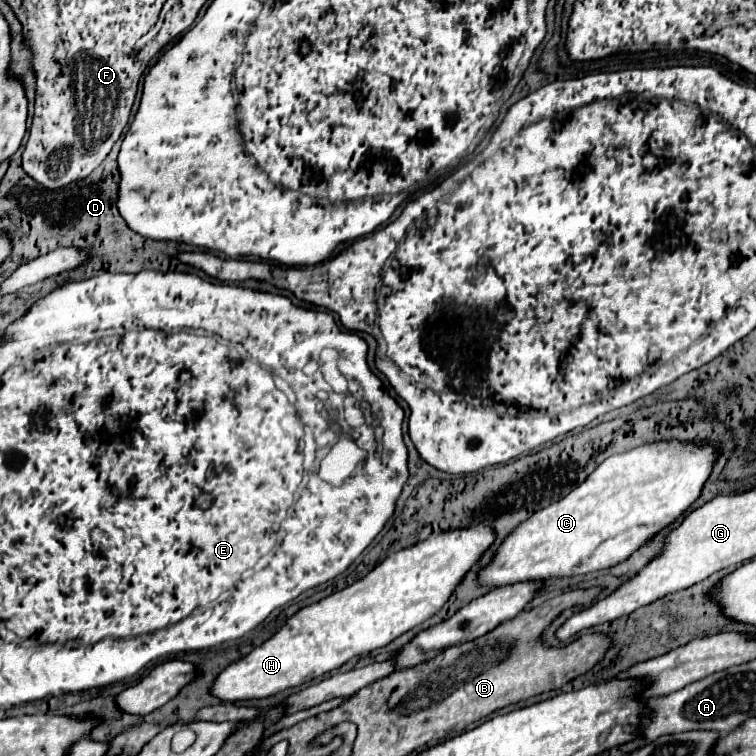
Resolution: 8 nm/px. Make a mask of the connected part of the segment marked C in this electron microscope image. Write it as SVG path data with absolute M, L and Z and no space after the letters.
M668 440L606 458L568 496L516 526L496 548L492 560L478 570L478 584L492 590L516 582L550 582L622 562L700 496L716 456L710 444Z

